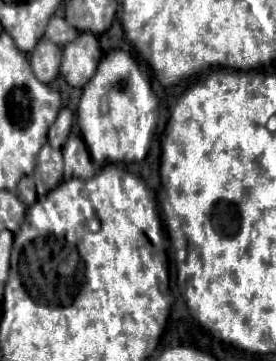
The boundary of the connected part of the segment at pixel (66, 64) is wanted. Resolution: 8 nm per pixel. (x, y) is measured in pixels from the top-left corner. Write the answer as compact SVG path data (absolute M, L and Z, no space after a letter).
M79 33L79 37L63 47L63 59L61 59L61 77L71 87L83 87L85 81L93 75L93 69L97 67L97 61L101 59L101 47L99 41L95 45L93 33Z

